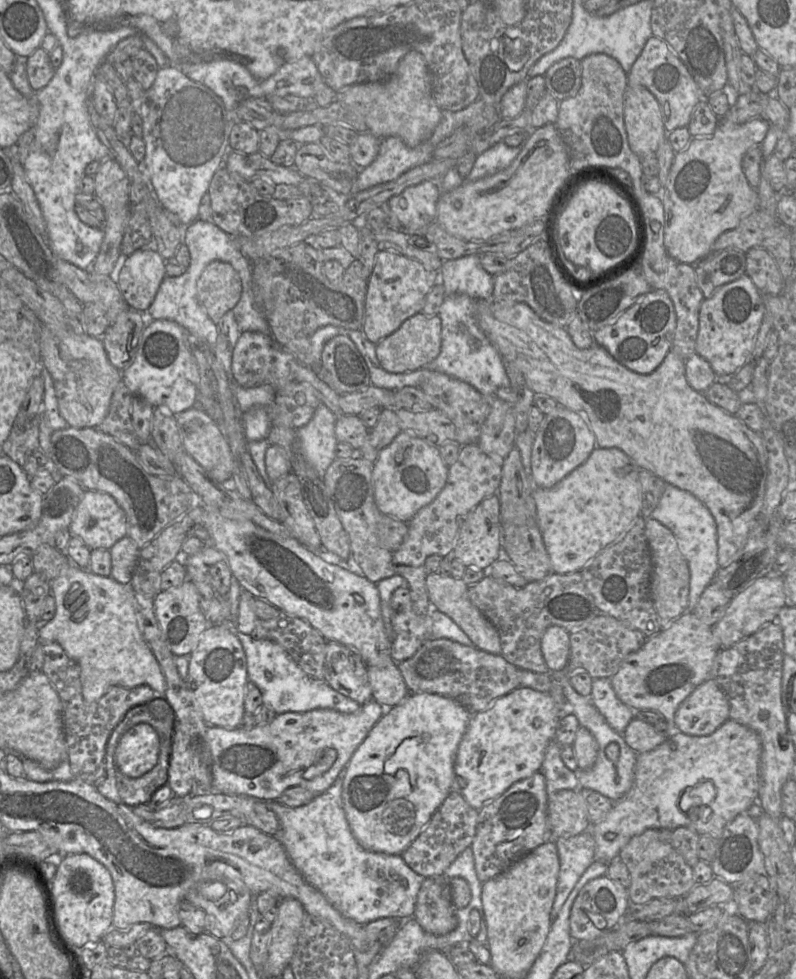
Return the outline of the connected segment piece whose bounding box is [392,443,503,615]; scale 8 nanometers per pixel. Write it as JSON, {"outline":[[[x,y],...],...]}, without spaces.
{"outline":[[[477,443],[463,445],[457,460],[448,467],[446,484],[436,498],[422,507],[408,522],[408,532],[400,547],[392,552],[392,564],[396,574],[408,582],[412,608],[417,615],[430,612],[426,588],[425,560],[437,554],[453,555],[455,541],[466,516],[486,497],[497,495],[501,482],[502,466],[499,460],[484,453]]]}

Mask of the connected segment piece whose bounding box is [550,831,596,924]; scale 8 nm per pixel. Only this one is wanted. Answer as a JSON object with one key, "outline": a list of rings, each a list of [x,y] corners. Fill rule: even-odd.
{"outline":[[[590,831],[569,838],[554,838],[560,869],[556,896],[550,913],[551,924],[586,869],[595,861],[596,841]]]}

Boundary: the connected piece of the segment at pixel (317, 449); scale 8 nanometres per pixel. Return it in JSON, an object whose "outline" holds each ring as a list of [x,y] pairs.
{"outline":[[[320,403],[312,418],[305,425],[295,429],[297,449],[302,451],[307,462],[322,480],[327,468],[336,458],[336,418],[324,403]]]}

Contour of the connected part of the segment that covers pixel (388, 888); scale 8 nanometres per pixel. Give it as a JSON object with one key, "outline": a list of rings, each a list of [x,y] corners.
{"outline":[[[342,775],[324,793],[316,795],[308,804],[290,807],[278,800],[266,801],[276,814],[280,828],[276,836],[286,853],[307,883],[320,891],[328,902],[344,917],[365,925],[379,918],[407,920],[413,917],[417,895],[425,877],[414,872],[401,855],[365,850],[355,839],[347,821],[342,800]]]}

